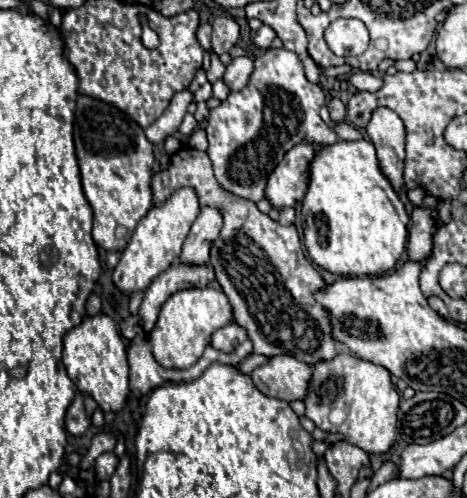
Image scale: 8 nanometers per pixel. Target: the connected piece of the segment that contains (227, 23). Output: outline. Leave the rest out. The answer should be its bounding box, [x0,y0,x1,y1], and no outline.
[212,16,240,56]

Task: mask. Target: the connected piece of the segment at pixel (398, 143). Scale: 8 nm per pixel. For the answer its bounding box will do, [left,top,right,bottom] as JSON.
[366,106,406,192]

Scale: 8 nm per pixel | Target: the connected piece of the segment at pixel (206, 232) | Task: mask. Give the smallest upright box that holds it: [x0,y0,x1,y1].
[180,206,222,264]

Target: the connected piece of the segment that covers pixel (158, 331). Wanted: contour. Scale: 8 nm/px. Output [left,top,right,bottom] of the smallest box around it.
[150,286,234,370]

